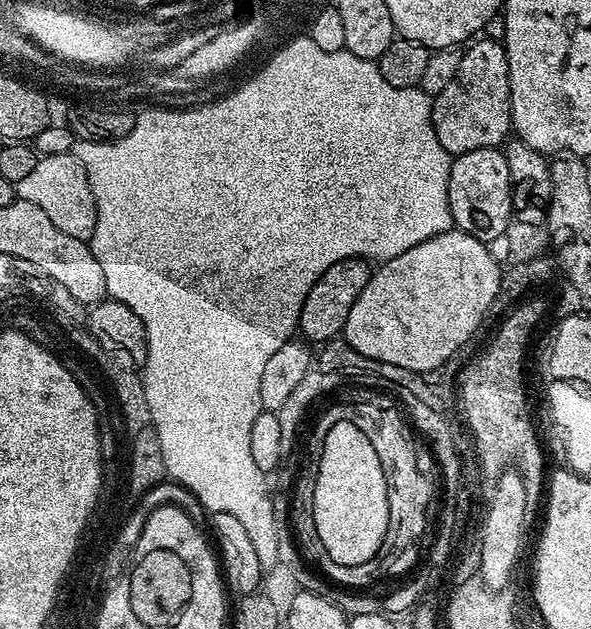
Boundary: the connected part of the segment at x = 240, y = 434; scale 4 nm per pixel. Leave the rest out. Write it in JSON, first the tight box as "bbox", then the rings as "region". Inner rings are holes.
{"bbox":[72,47,454,565],"region":[[[301,47],[298,51],[286,48],[286,53],[283,56],[278,56],[278,61],[275,64],[270,64],[268,71],[262,72],[262,77],[254,80],[253,86],[243,83],[235,92],[230,92],[227,96],[212,101],[211,104],[202,104],[199,108],[163,108],[163,106],[156,106],[150,112],[149,118],[144,118],[139,128],[134,128],[134,137],[128,137],[126,141],[122,141],[122,144],[112,140],[78,140],[72,149],[72,155],[79,160],[87,172],[92,198],[95,199],[95,232],[88,239],[88,243],[96,262],[100,262],[100,270],[104,270],[106,296],[109,299],[124,302],[124,306],[128,306],[128,310],[132,310],[136,314],[136,318],[140,318],[140,322],[144,322],[148,354],[145,364],[141,365],[140,377],[145,402],[150,411],[150,423],[156,430],[160,450],[164,454],[166,475],[171,481],[174,479],[176,483],[183,484],[206,507],[207,513],[223,512],[224,514],[232,514],[232,518],[237,518],[240,526],[244,526],[253,548],[256,549],[256,558],[261,558],[262,563],[266,565],[274,562],[275,543],[280,538],[280,532],[278,532],[277,522],[274,521],[274,504],[270,501],[270,488],[266,485],[267,473],[262,472],[260,466],[256,466],[256,462],[252,458],[252,442],[250,441],[252,422],[256,422],[258,413],[263,411],[260,400],[260,374],[264,374],[264,365],[268,363],[268,358],[272,358],[272,354],[276,354],[276,350],[280,350],[280,346],[291,343],[293,336],[290,335],[295,335],[300,310],[304,306],[304,298],[308,298],[308,290],[312,290],[312,286],[316,286],[320,274],[324,274],[324,270],[328,270],[328,266],[336,266],[336,262],[355,258],[367,262],[385,262],[404,254],[404,250],[412,250],[412,246],[416,246],[436,234],[444,234],[454,228],[454,215],[450,209],[450,199],[448,198],[448,178],[450,177],[452,157],[450,153],[444,150],[444,146],[440,146],[440,142],[436,138],[434,123],[430,117],[431,107],[431,97],[427,96],[421,87],[397,88],[390,85],[389,82],[384,82],[384,74],[380,74],[378,65],[373,60],[356,58],[356,54],[348,51],[344,51],[340,56],[321,57],[320,54],[314,52],[312,47]]]}

